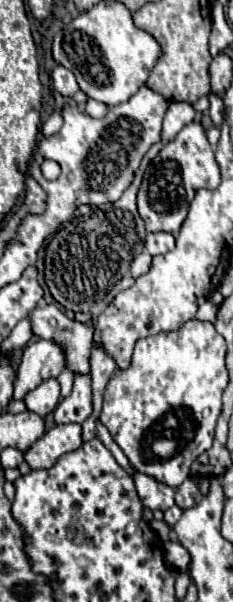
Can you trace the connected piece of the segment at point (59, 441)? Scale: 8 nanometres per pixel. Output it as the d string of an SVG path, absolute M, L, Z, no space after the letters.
M77 423L55 425L25 451L25 461L29 463L31 469L41 469L41 467L49 469L53 467L57 457L75 451L81 445L83 445L81 425Z

